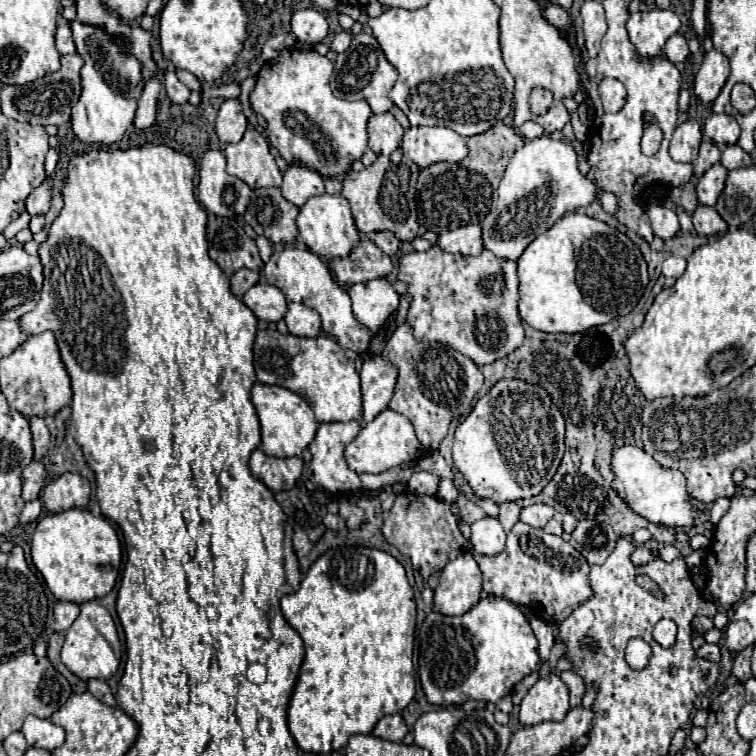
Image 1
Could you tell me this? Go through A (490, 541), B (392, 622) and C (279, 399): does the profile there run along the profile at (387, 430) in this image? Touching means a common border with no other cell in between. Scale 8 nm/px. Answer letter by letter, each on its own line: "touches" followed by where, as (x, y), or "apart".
A: apart
B: apart
C: apart

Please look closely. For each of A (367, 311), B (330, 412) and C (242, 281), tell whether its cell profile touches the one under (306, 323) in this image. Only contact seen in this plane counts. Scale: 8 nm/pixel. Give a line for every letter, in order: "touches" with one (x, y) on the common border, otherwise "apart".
A: apart
B: touches (303, 336)
C: apart

